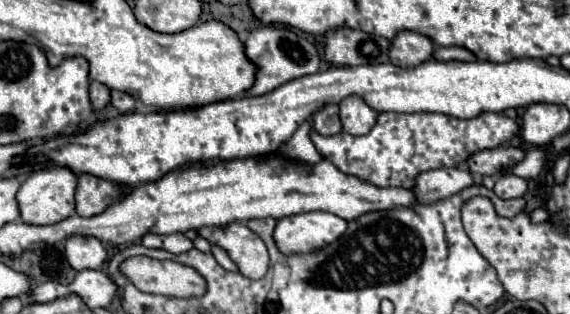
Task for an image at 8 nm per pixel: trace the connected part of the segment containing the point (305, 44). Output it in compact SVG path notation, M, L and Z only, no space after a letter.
M267 25L267 27L253 29L253 31L249 33L249 37L245 39L243 49L245 49L247 59L249 59L249 61L255 65L255 69L257 69L253 87L251 87L249 91L245 91L245 95L249 95L249 97L265 95L265 93L277 89L279 85L283 85L283 83L287 83L287 81L291 81L291 79L317 73L317 69L319 69L317 49L315 49L305 37L297 35L295 31L291 31L291 29L287 29L287 27Z

